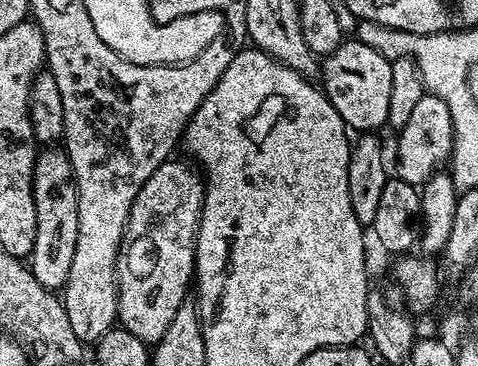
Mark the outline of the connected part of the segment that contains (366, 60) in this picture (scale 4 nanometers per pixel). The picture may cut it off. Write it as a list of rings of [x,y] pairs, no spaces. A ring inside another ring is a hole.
[[[356,37],[346,38],[319,63],[319,86],[331,105],[341,114],[346,128],[357,133],[373,133],[389,121],[391,101],[391,62],[363,45]]]

